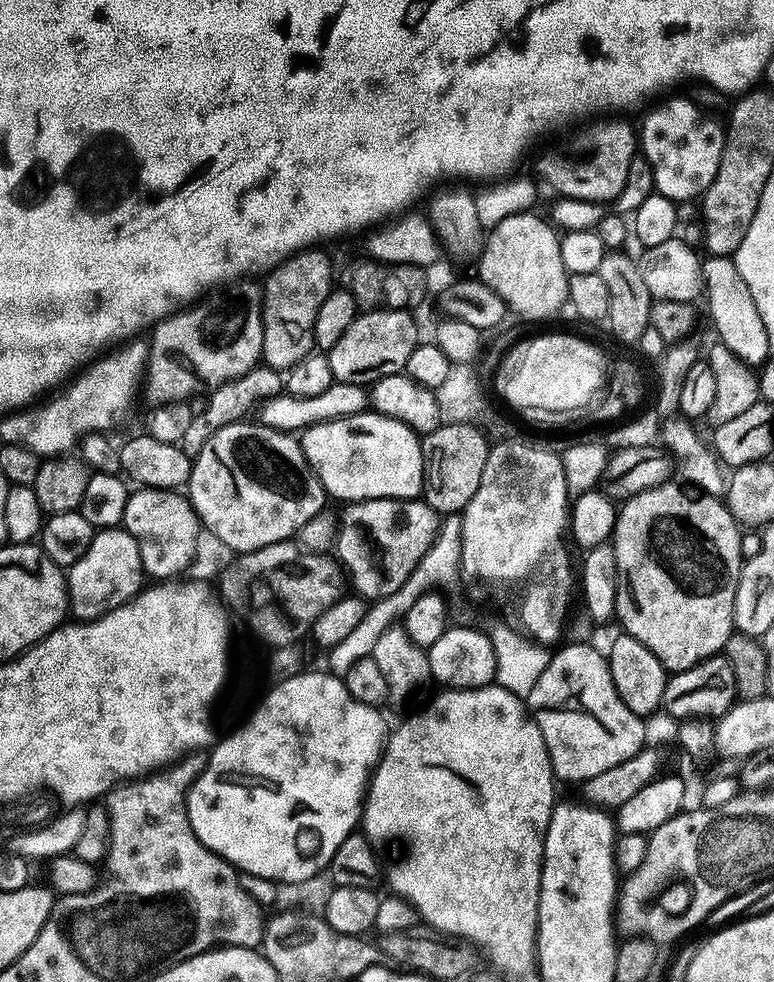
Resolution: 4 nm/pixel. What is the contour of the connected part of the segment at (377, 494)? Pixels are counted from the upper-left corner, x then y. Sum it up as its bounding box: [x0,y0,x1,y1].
[299,410,424,502]

